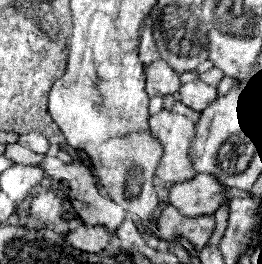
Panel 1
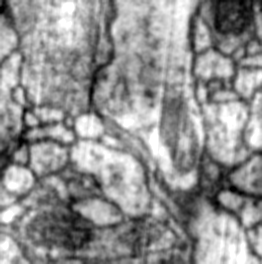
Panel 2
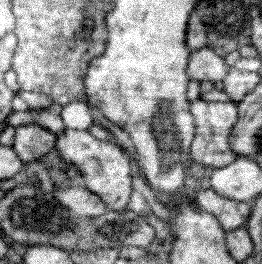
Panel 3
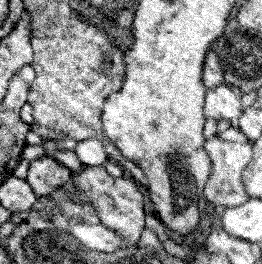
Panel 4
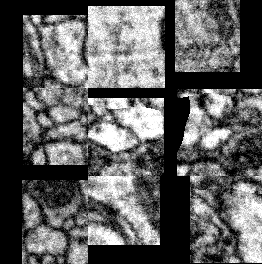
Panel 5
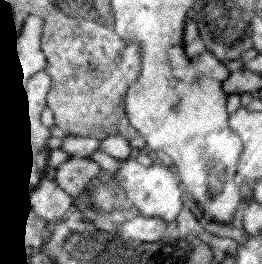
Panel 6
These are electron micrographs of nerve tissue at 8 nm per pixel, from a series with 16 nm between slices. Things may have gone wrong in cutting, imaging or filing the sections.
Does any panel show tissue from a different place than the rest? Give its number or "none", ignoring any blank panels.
none

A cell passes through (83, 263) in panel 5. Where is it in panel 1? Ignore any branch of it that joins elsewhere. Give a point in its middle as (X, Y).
(198, 95)

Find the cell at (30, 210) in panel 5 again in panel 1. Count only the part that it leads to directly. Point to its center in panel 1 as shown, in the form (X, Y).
(148, 53)

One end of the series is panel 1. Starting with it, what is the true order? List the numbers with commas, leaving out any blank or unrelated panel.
1, 6, 4, 3, 2, 5

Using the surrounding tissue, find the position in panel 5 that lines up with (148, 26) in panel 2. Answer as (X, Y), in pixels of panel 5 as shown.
(119, 33)

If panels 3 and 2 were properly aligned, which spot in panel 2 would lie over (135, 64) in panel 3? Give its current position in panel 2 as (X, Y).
(142, 69)

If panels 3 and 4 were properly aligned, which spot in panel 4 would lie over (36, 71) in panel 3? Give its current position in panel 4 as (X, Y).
(52, 106)

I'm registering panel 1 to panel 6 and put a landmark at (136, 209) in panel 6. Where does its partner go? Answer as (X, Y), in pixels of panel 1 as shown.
(79, 219)

